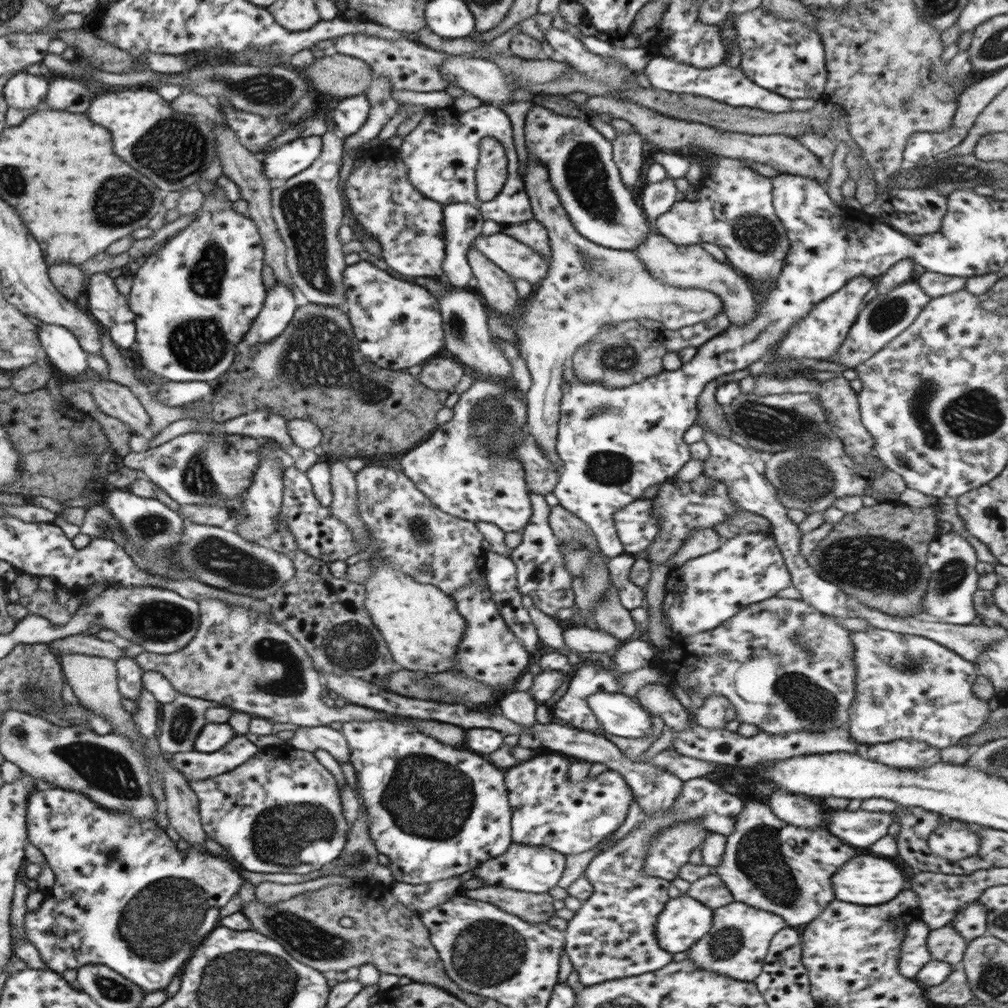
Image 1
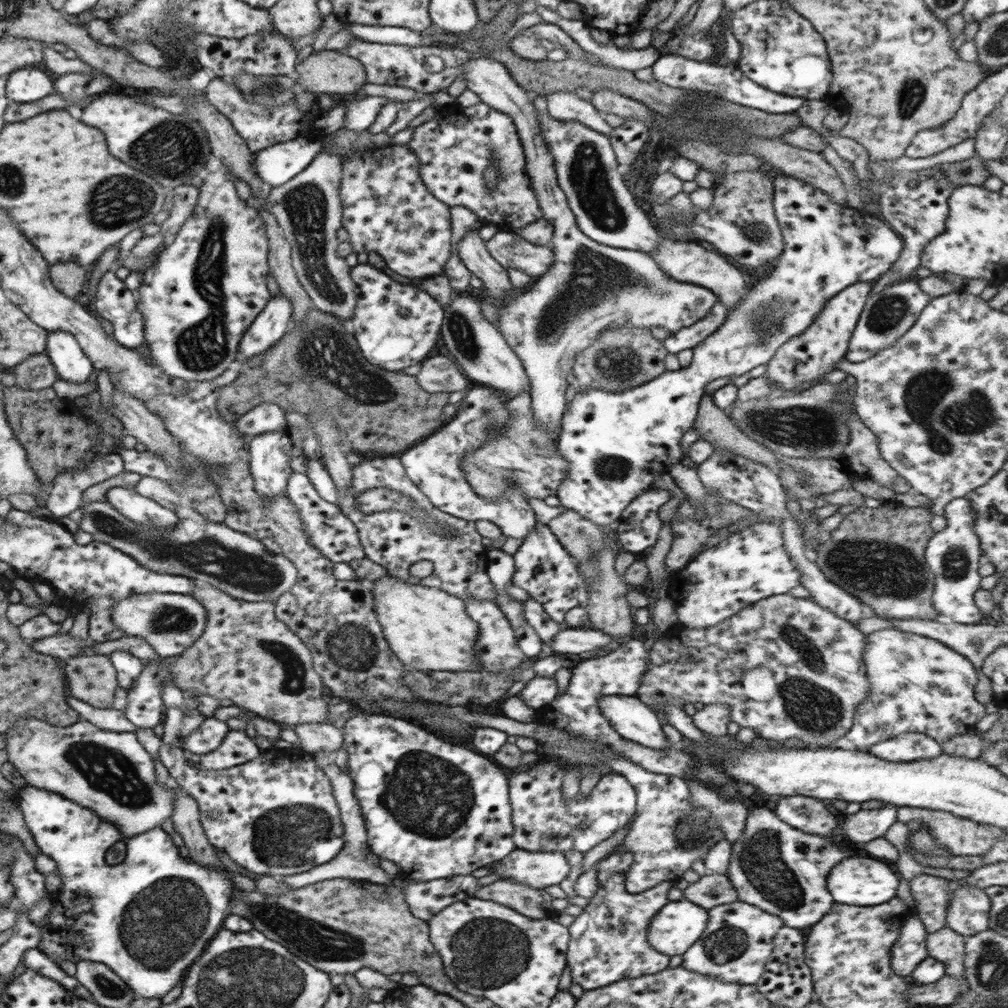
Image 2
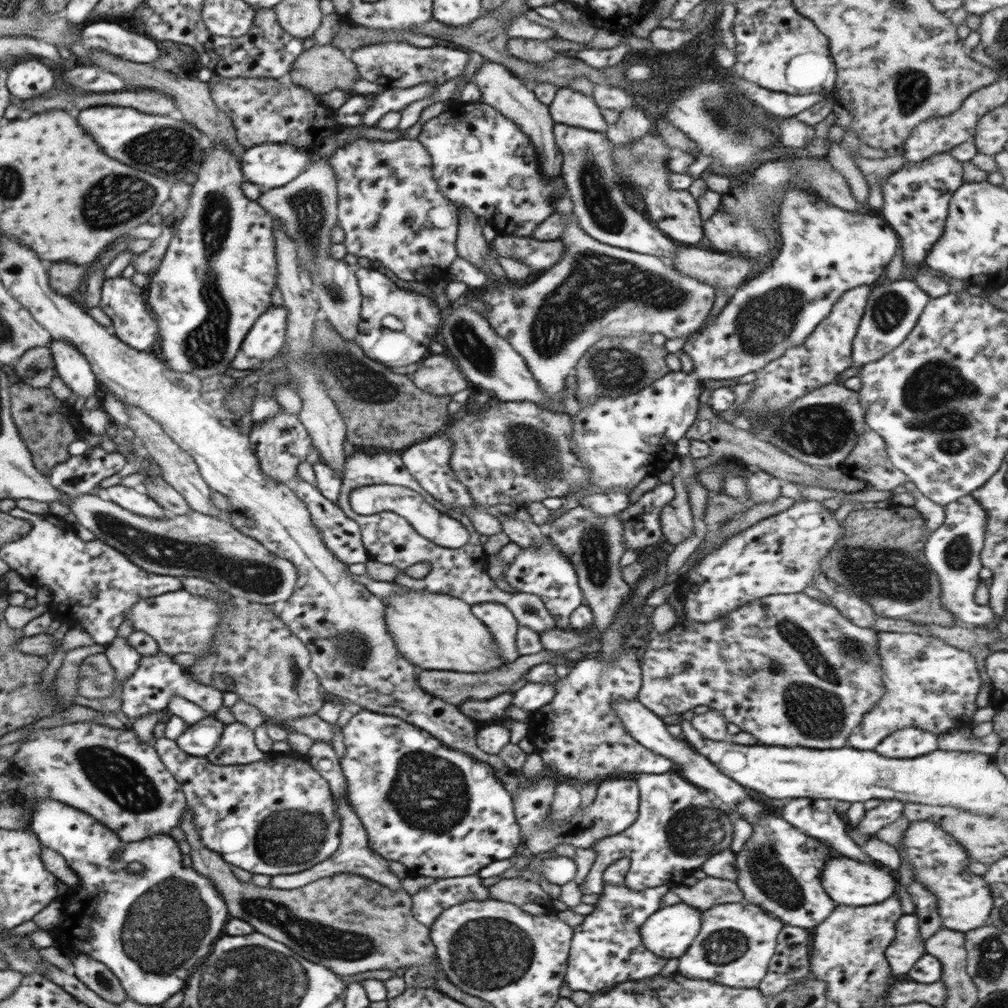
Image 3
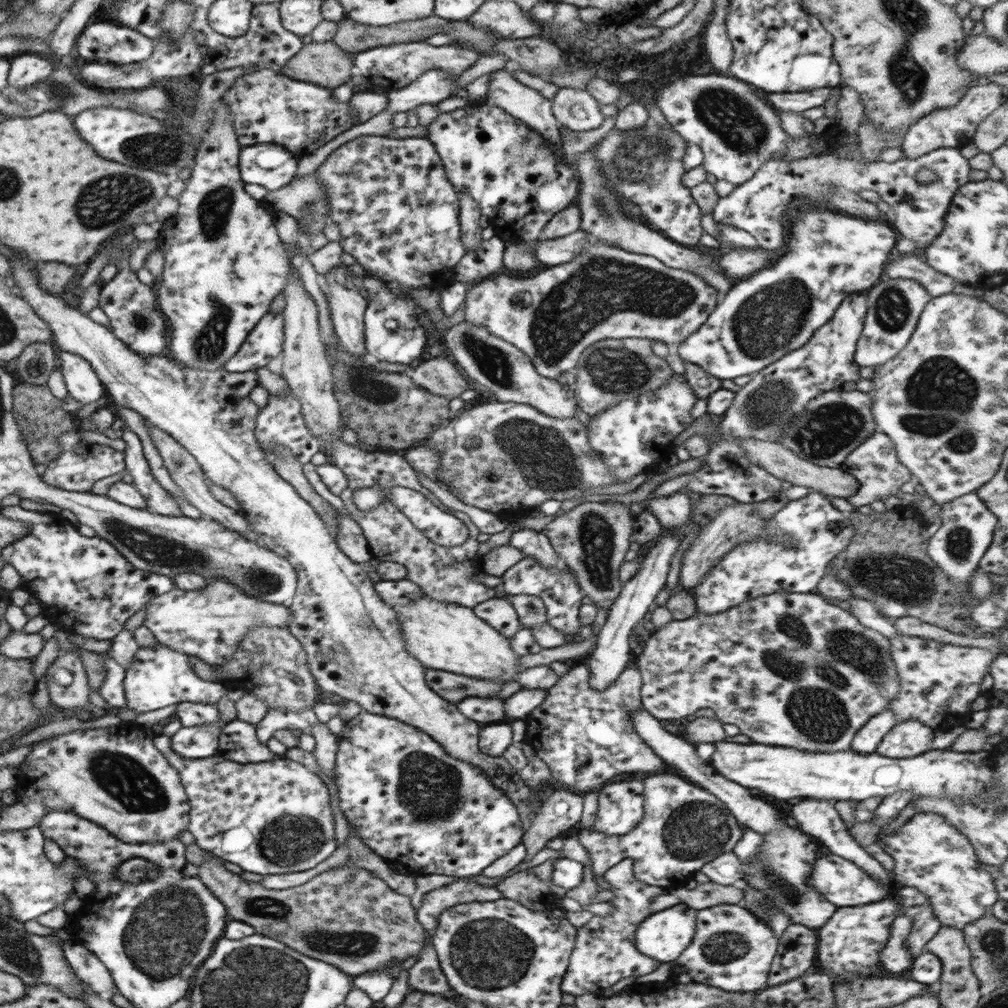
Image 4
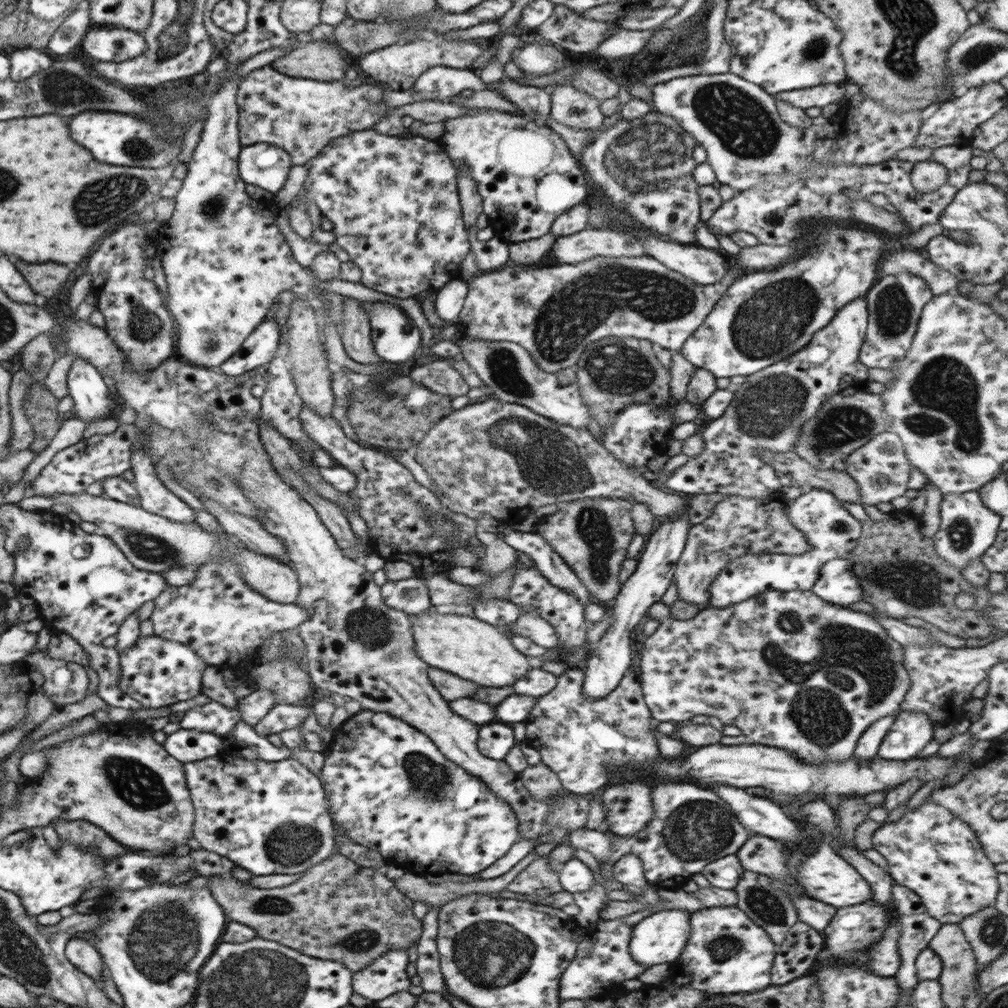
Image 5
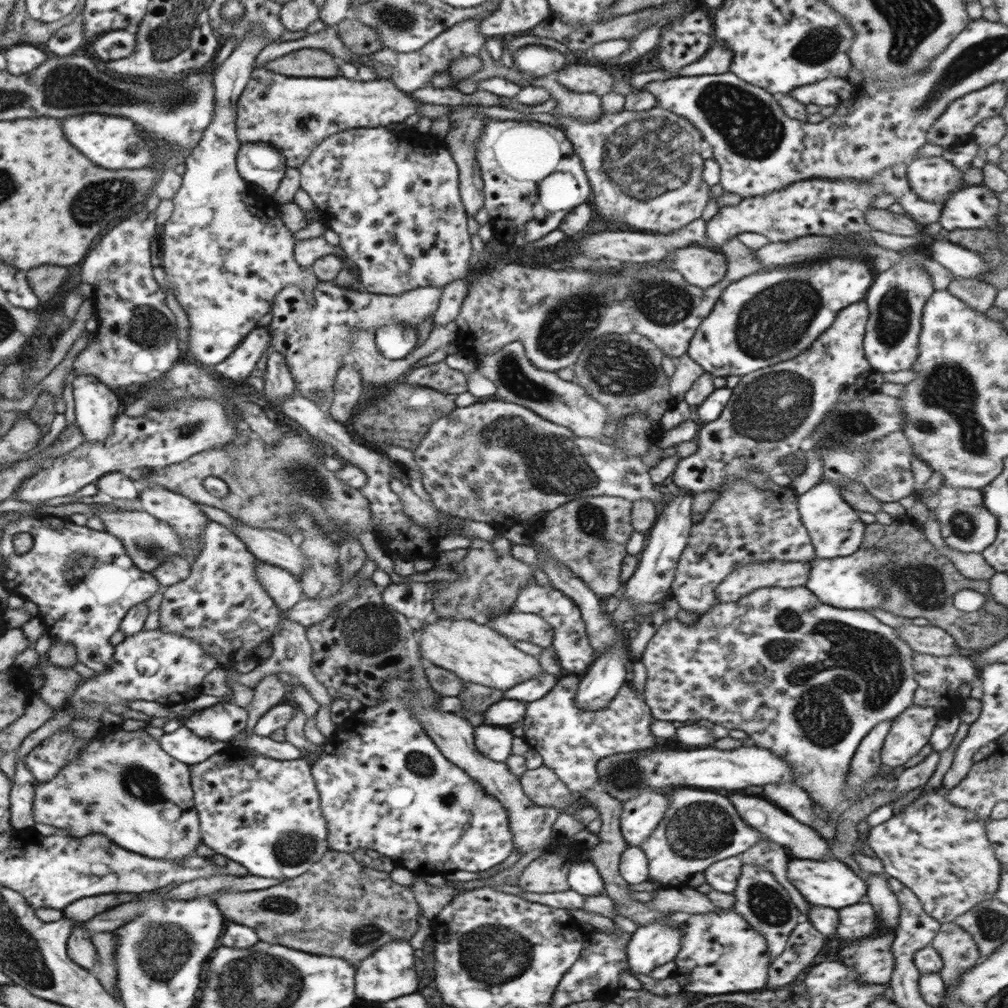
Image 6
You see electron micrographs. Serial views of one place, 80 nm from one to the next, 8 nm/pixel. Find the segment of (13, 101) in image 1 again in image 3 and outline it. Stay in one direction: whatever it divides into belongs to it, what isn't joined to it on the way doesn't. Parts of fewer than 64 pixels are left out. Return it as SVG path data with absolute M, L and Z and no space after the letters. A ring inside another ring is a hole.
M40 58L20 59L9 69L7 89L11 96L26 101L48 92L56 77L54 68L44 65Z

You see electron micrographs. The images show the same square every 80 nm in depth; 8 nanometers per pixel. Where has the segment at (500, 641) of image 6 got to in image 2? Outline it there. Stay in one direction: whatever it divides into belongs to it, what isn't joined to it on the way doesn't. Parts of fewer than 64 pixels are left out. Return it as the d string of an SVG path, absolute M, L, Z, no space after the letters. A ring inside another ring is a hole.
M396 573L372 582L376 617L392 653L408 670L474 671L482 663L476 657L478 623L466 611L466 602L434 587L402 582Z

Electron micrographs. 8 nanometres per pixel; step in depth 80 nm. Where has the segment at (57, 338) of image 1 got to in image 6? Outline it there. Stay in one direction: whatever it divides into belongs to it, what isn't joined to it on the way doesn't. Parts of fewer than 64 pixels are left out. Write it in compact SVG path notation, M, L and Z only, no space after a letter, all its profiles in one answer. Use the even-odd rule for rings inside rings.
M71 374L77 425L86 441L102 442L112 434L120 402L94 375Z

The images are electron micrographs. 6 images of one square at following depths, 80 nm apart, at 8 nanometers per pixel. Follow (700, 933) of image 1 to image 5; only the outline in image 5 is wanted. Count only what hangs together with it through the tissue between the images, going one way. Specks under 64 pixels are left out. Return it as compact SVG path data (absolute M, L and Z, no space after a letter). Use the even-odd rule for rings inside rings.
M664 910L657 911L645 917L633 926L629 949L636 962L646 968L674 962L687 945L691 933L691 914L685 910Z

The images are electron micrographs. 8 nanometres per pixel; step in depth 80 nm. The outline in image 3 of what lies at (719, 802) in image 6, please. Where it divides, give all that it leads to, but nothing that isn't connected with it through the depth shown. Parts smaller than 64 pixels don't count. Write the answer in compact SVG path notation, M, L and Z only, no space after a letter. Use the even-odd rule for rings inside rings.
M670 771L664 774L634 773L634 778L640 800L637 819L623 833L603 838L591 846L597 857L581 882L583 894L601 895L604 870L623 858L630 861L625 878L625 885L630 890L681 886L714 853L731 845L733 828L729 816L701 787Z

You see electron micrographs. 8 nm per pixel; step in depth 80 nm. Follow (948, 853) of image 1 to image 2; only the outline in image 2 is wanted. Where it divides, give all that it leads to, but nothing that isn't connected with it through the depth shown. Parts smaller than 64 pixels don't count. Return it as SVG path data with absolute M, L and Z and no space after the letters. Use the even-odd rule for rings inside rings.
M897 807L897 822L909 823L920 821L929 827L929 831L937 842L953 856L978 856L986 854L993 844L1006 833L1005 829L998 829L997 826L982 825L981 822L974 822L967 818L960 818L950 812L943 810L928 810L924 808Z

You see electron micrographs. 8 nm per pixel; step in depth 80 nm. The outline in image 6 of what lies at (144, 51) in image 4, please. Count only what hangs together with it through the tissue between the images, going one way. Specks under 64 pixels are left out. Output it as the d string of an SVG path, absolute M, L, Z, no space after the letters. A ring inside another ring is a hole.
M132 29L102 33L92 42L92 50L103 62L128 58L135 49L135 32Z

